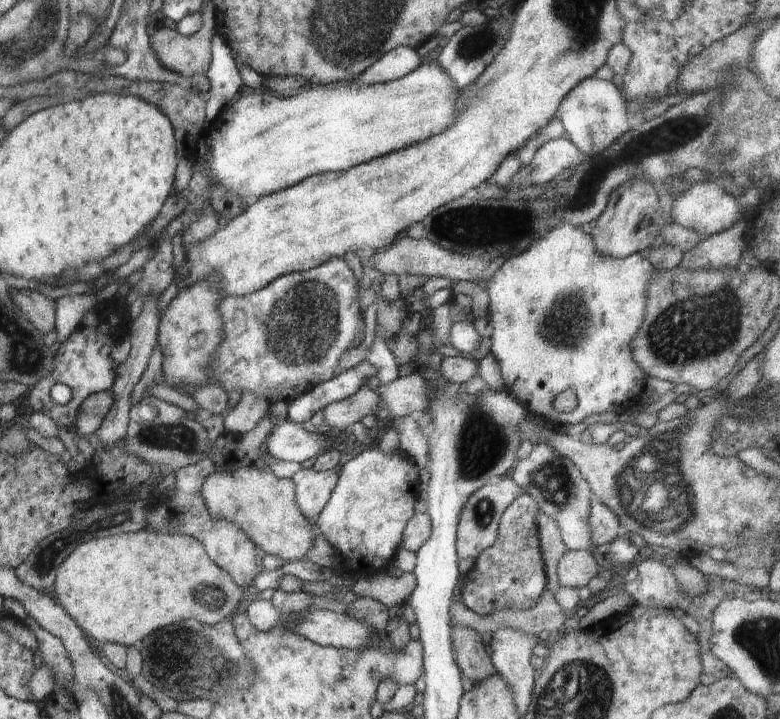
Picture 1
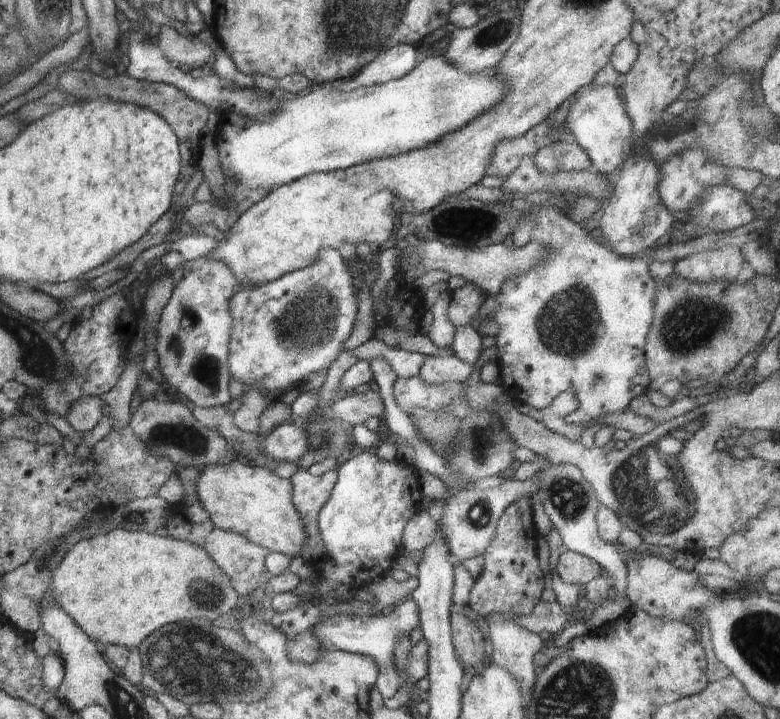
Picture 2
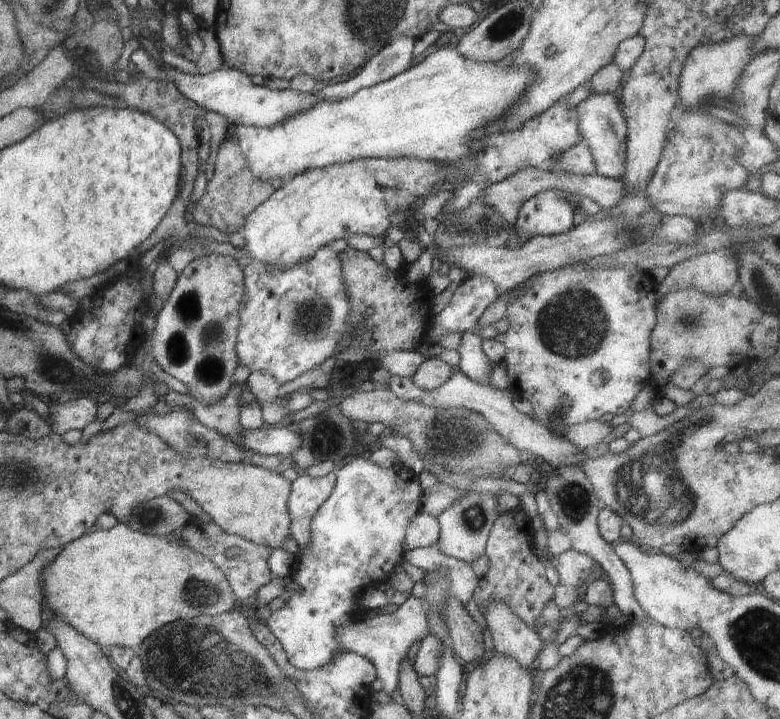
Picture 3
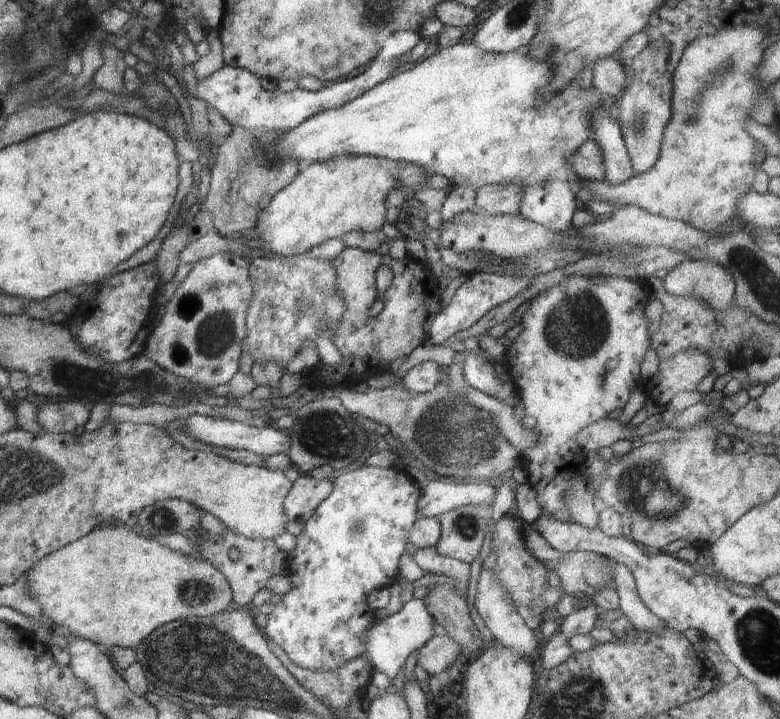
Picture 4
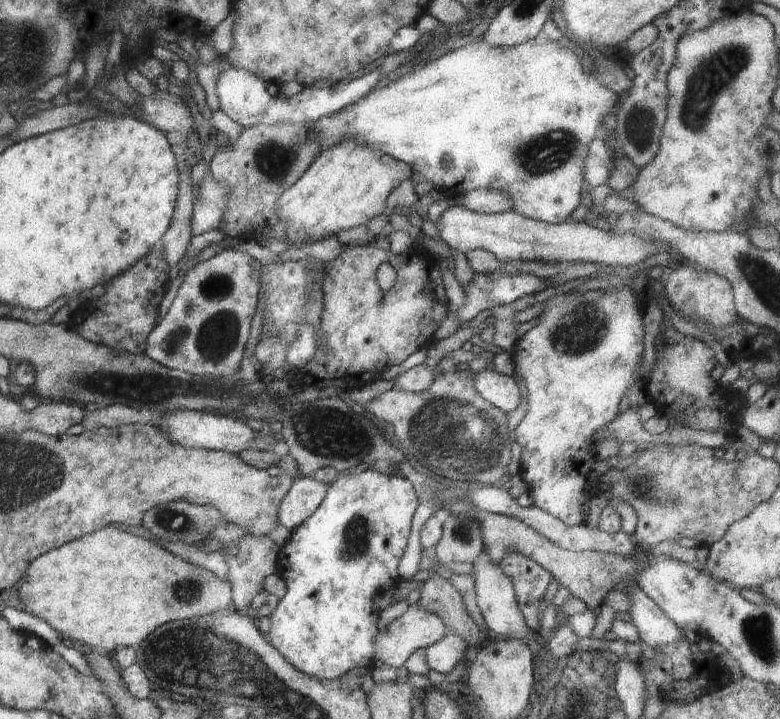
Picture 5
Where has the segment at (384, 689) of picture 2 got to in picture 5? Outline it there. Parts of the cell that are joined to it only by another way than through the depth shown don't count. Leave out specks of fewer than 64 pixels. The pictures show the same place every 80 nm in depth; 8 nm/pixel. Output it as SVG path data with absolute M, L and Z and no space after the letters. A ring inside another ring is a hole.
M417 604L410 605L402 616L389 624L386 631L378 631L375 638L375 658L402 672L403 664L415 650L425 649L448 634L454 634L454 632L443 623L440 617L418 608Z

